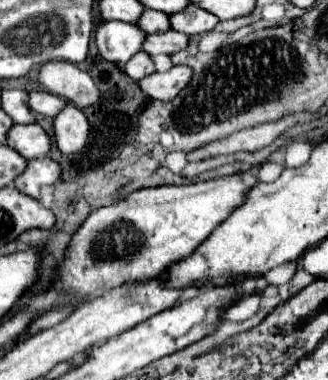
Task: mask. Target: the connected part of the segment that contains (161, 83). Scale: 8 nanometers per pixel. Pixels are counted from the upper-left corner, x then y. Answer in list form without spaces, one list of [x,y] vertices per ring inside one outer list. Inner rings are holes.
[[[174,66],[168,72],[154,72],[142,78],[138,84],[140,88],[156,100],[174,100],[180,90],[184,90],[192,82],[194,70],[190,66]]]

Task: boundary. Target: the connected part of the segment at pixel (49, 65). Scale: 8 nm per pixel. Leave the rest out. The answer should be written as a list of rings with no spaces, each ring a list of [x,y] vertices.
[[[46,62],[38,74],[38,82],[52,94],[86,108],[102,98],[102,92],[86,74],[72,62]]]

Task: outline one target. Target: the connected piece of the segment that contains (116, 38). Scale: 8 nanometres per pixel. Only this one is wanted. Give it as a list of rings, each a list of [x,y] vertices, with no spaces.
[[[104,22],[96,28],[96,46],[100,56],[122,68],[136,52],[142,50],[146,32],[128,22]]]

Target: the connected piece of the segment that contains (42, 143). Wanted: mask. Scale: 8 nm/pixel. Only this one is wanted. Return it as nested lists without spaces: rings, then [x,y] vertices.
[[[14,124],[8,132],[8,146],[12,146],[16,152],[20,152],[26,160],[42,158],[50,152],[50,136],[40,124]]]

